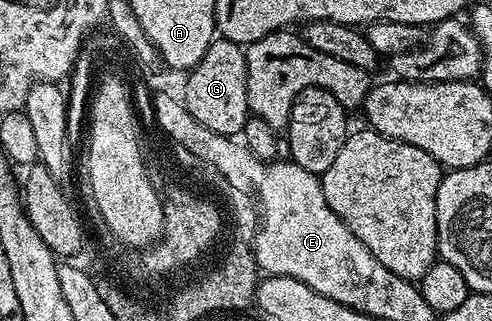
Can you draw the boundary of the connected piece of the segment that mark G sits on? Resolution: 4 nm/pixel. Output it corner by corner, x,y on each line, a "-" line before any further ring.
216,38
208,46
204,58
194,68
189,69
186,89
180,92
184,106
205,128
218,132
221,136
233,137
241,133
248,115
246,97
246,53
243,45

